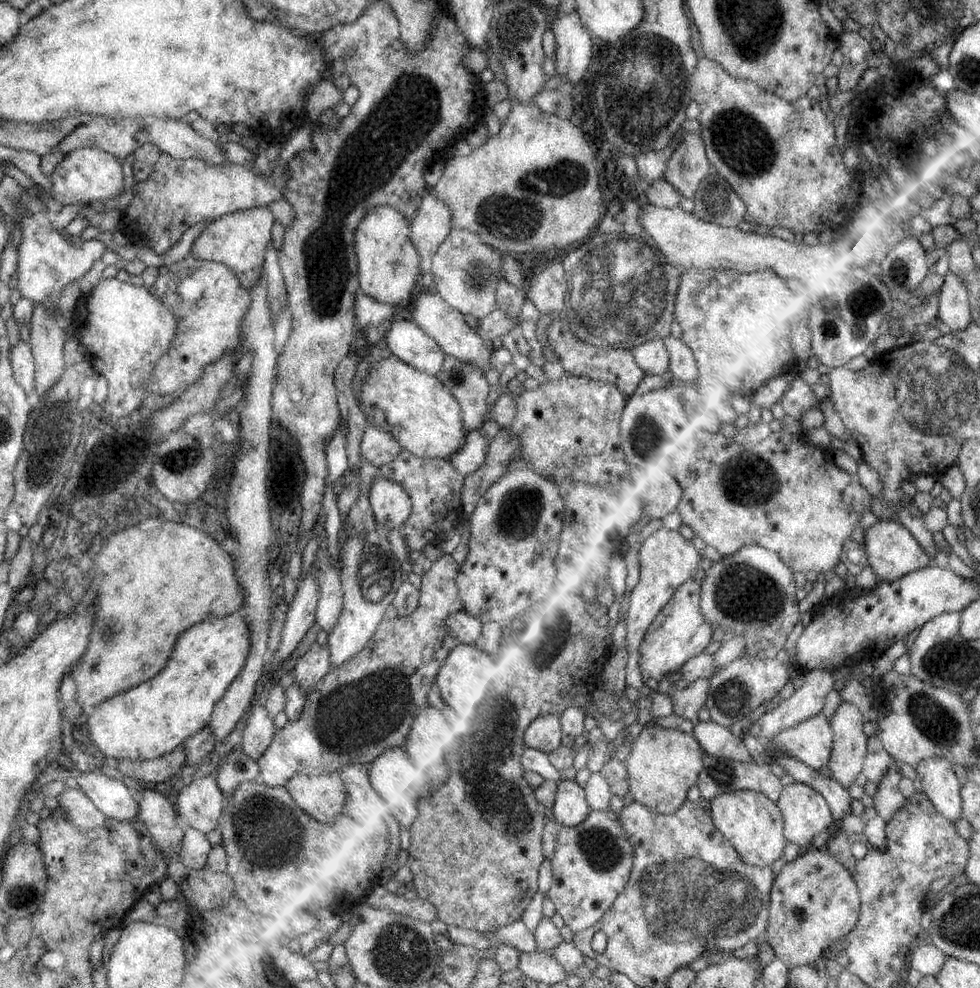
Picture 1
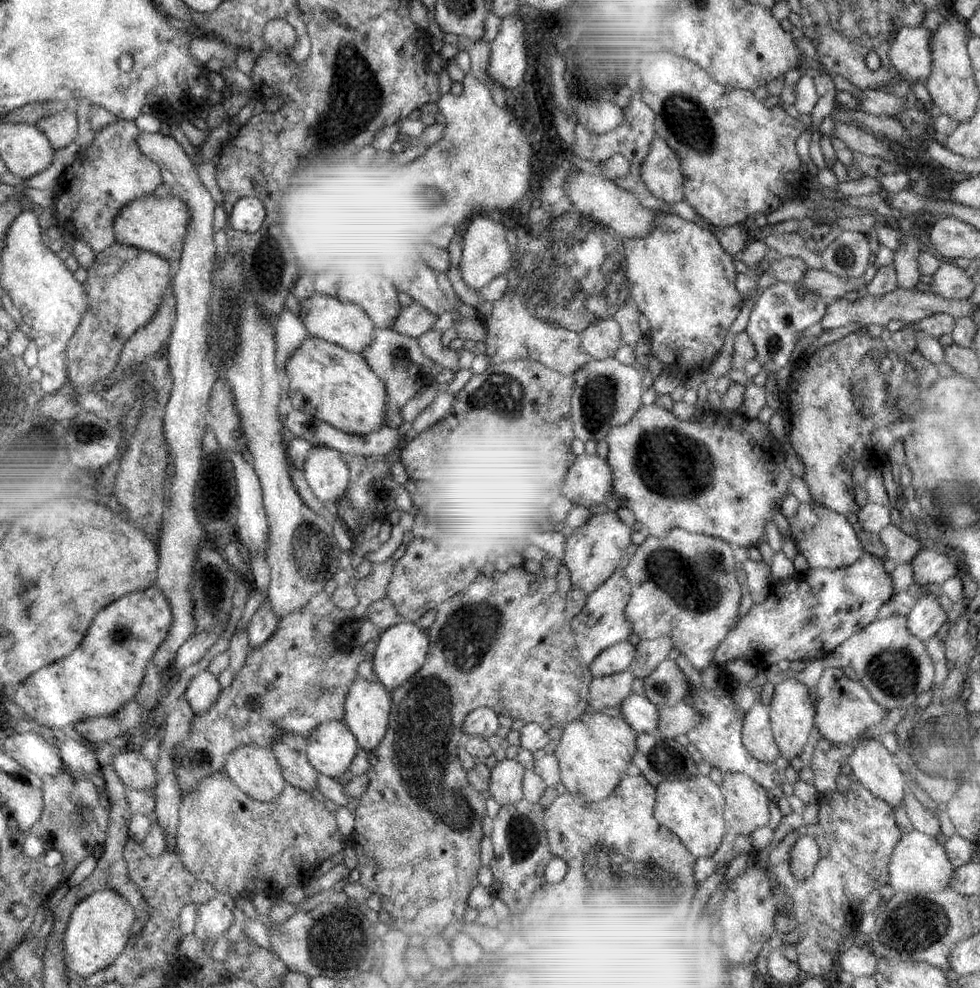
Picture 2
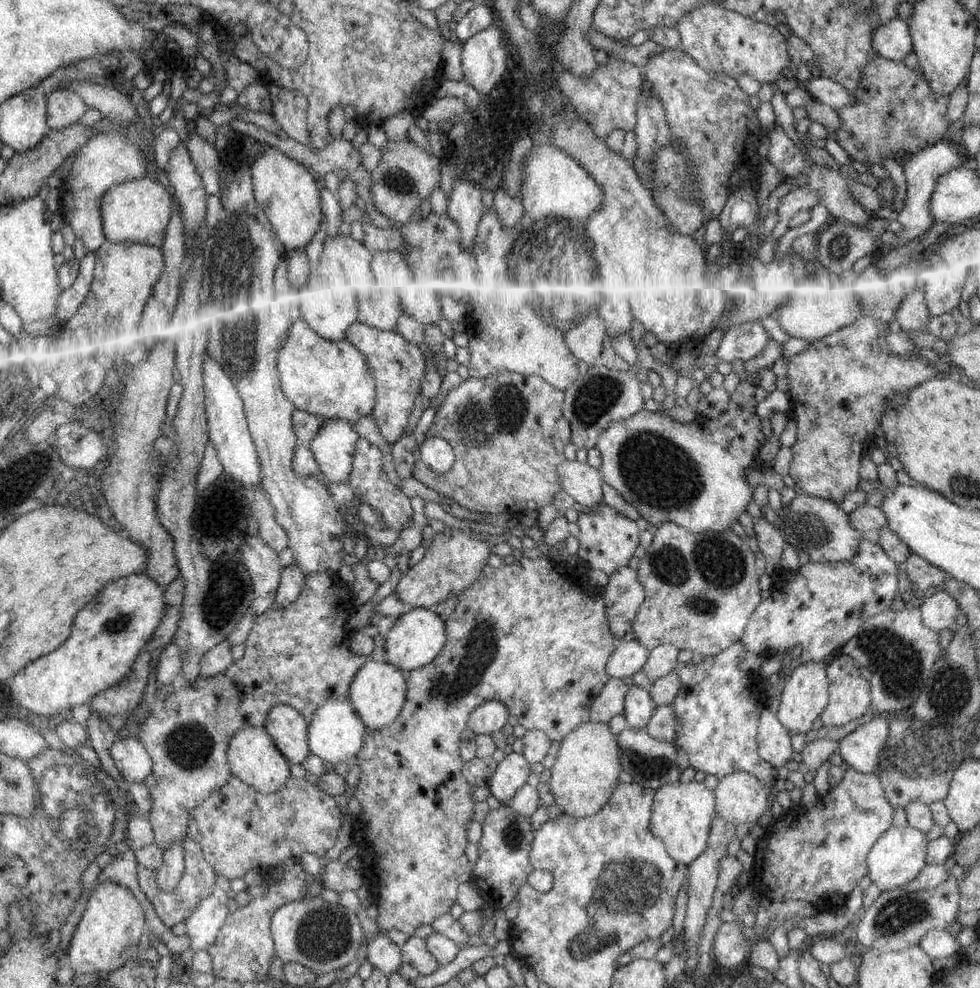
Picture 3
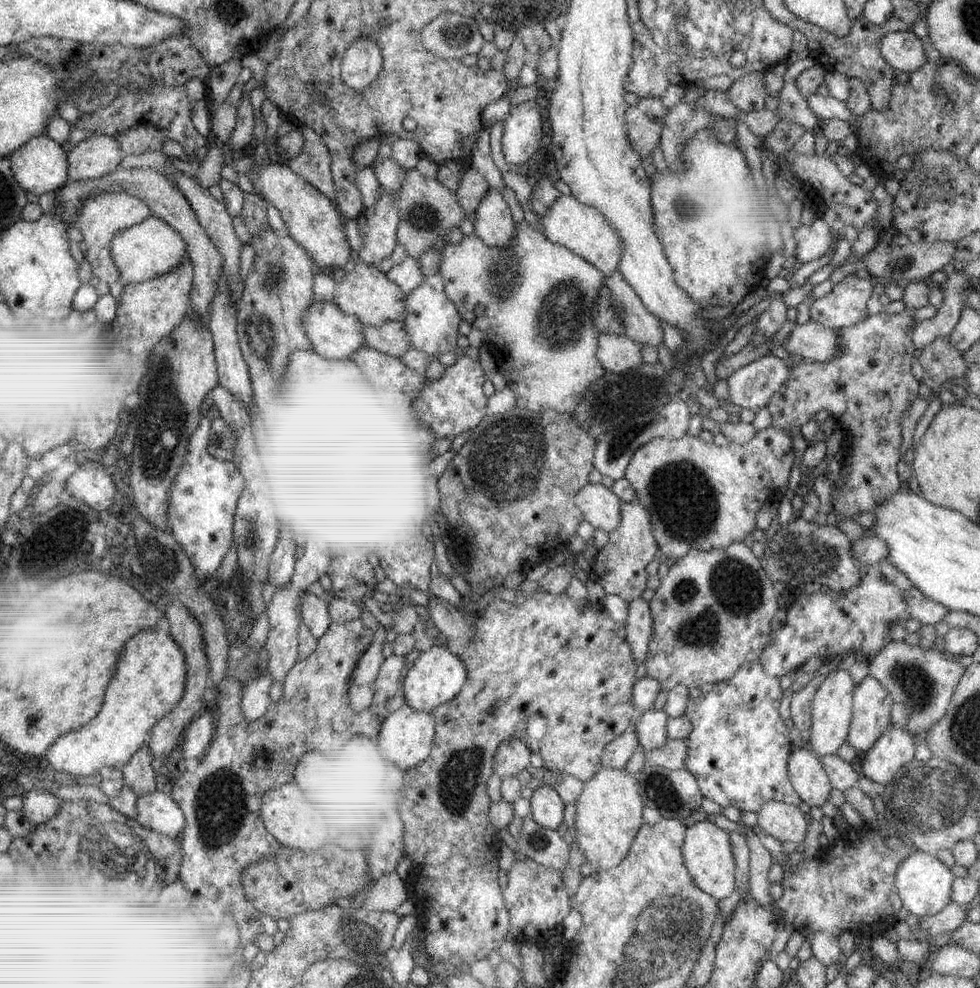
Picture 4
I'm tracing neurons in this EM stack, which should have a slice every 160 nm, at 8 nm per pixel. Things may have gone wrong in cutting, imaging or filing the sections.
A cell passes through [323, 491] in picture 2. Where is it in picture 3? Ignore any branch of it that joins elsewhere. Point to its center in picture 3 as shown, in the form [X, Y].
[336, 447]

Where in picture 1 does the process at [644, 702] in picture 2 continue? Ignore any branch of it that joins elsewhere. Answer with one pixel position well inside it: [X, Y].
[715, 740]

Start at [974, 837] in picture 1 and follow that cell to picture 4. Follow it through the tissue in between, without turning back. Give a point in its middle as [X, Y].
[925, 885]

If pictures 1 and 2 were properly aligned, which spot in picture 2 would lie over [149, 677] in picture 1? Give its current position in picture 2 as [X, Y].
[85, 647]

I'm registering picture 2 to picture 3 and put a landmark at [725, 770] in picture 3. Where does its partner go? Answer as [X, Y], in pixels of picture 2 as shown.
[722, 767]

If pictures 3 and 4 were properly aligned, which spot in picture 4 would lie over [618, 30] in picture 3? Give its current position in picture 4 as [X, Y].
[654, 85]

